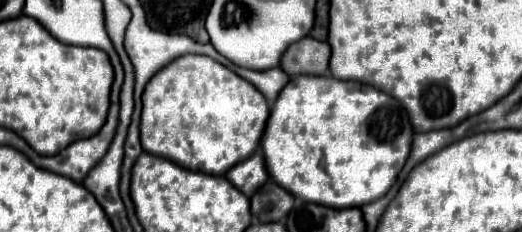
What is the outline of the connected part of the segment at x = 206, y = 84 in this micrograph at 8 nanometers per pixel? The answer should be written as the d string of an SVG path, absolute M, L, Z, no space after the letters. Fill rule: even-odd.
M183 55L157 71L143 91L141 113L141 147L151 155L163 155L163 159L175 159L189 171L207 171L209 175L225 175L235 163L247 159L259 147L263 127L267 123L269 107L265 97L245 79L231 69L205 55Z

